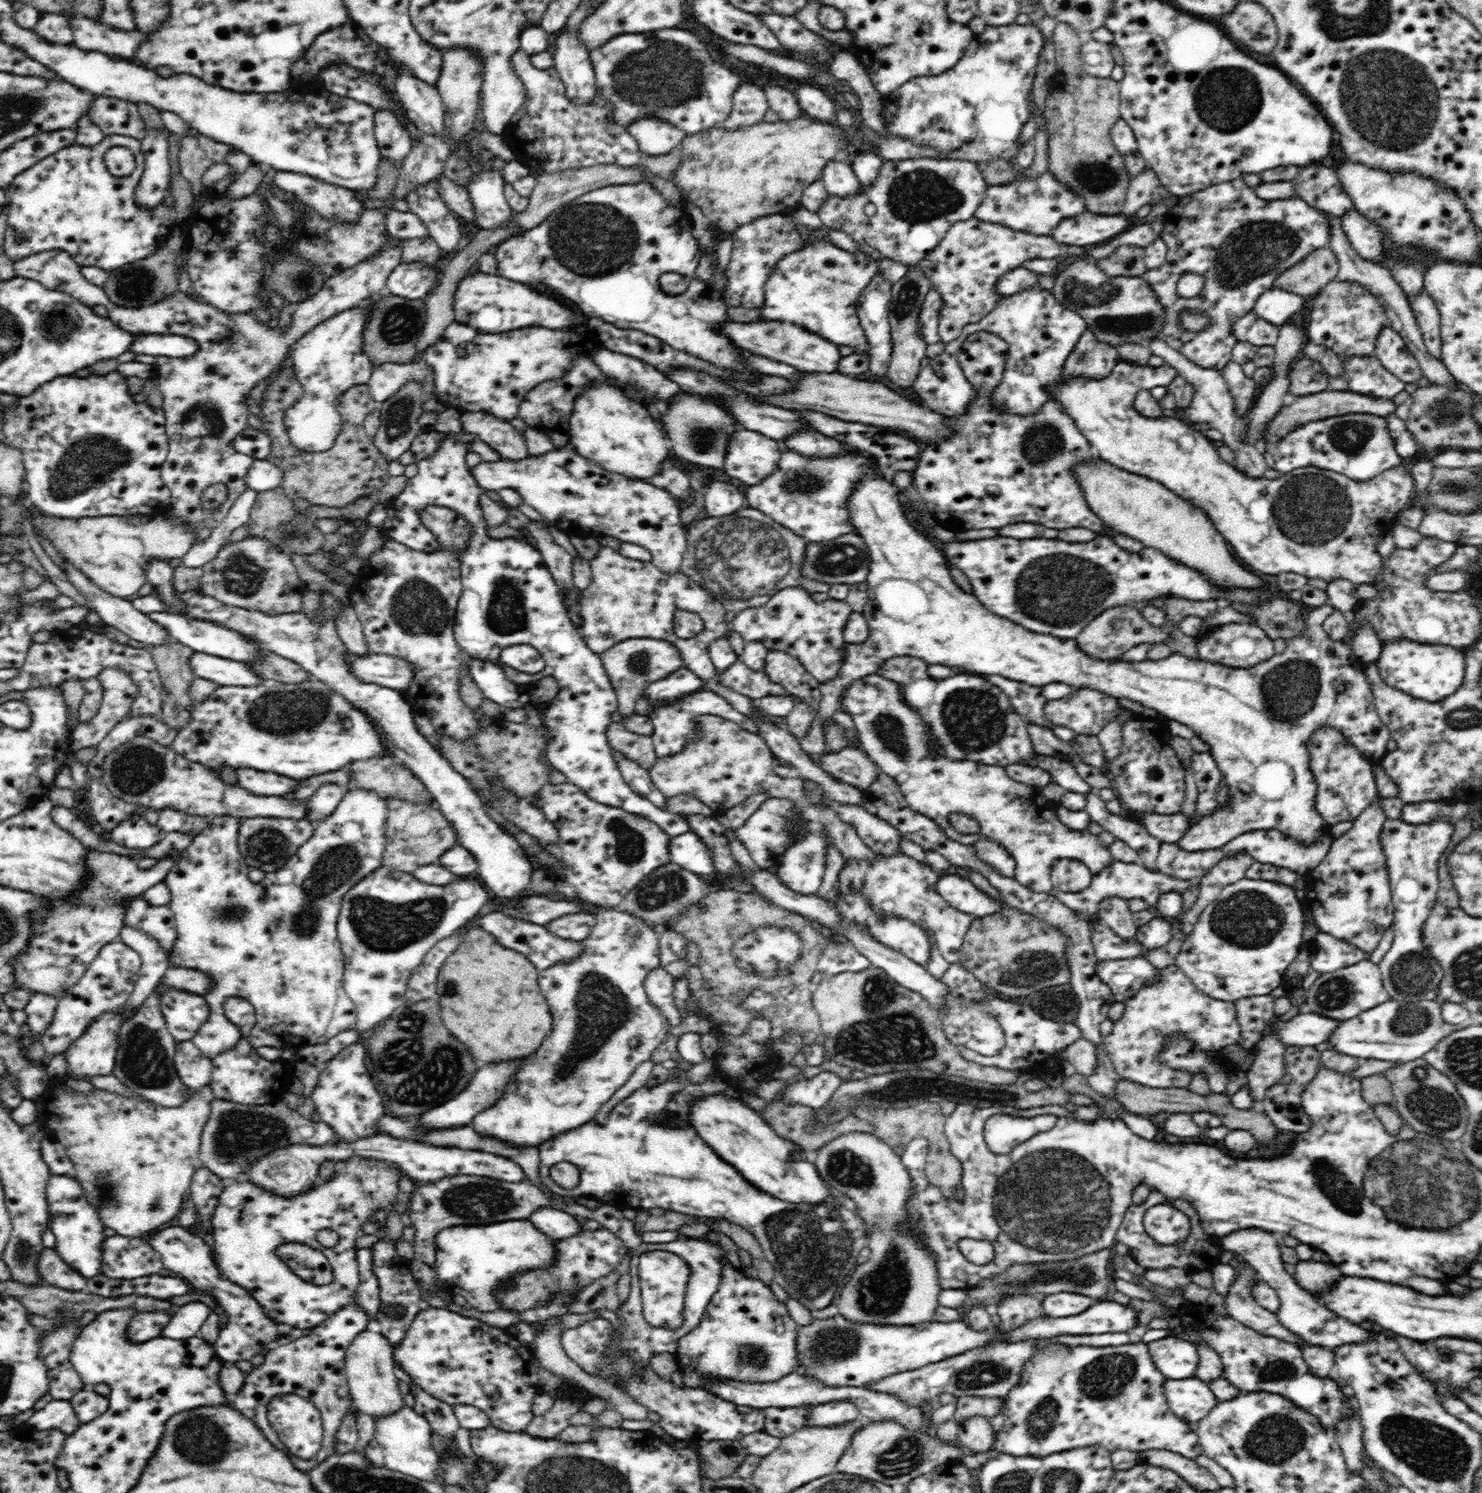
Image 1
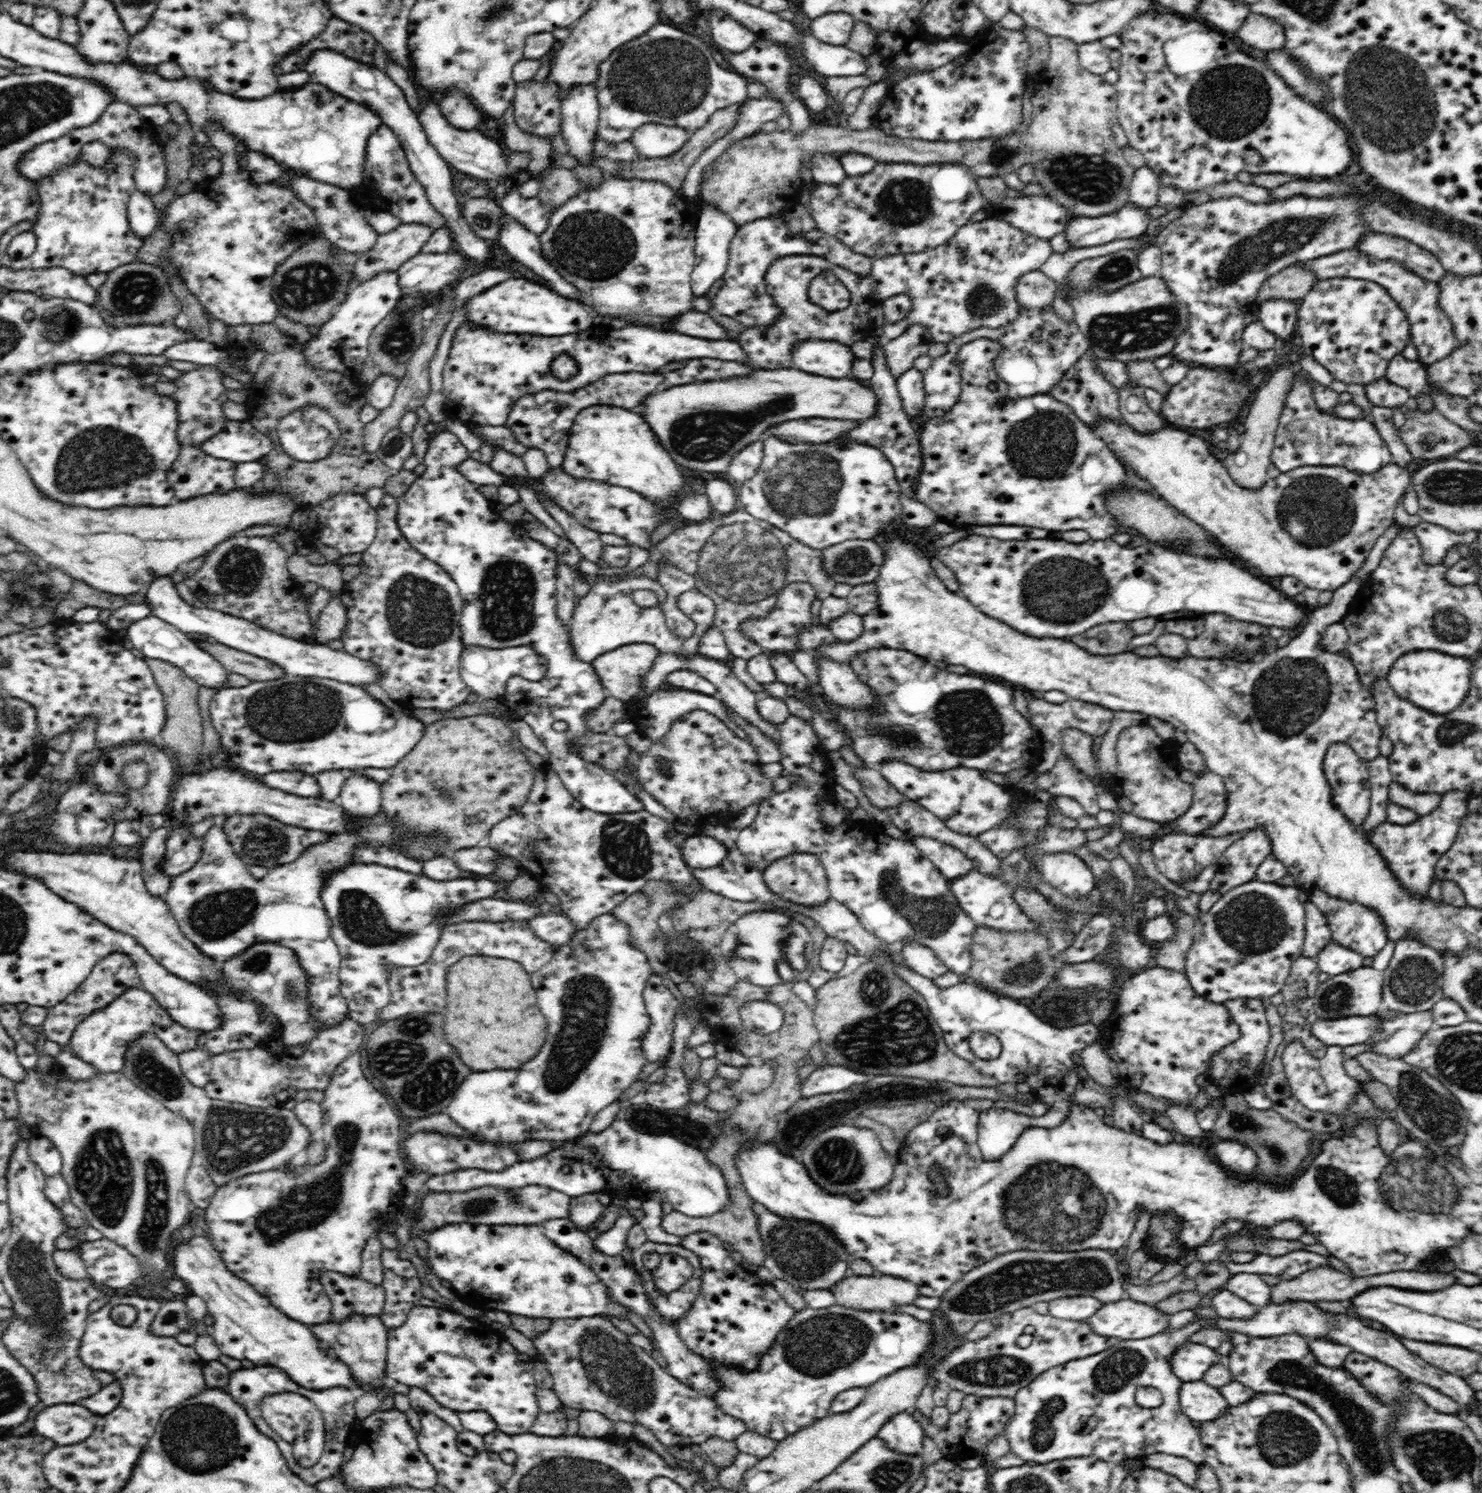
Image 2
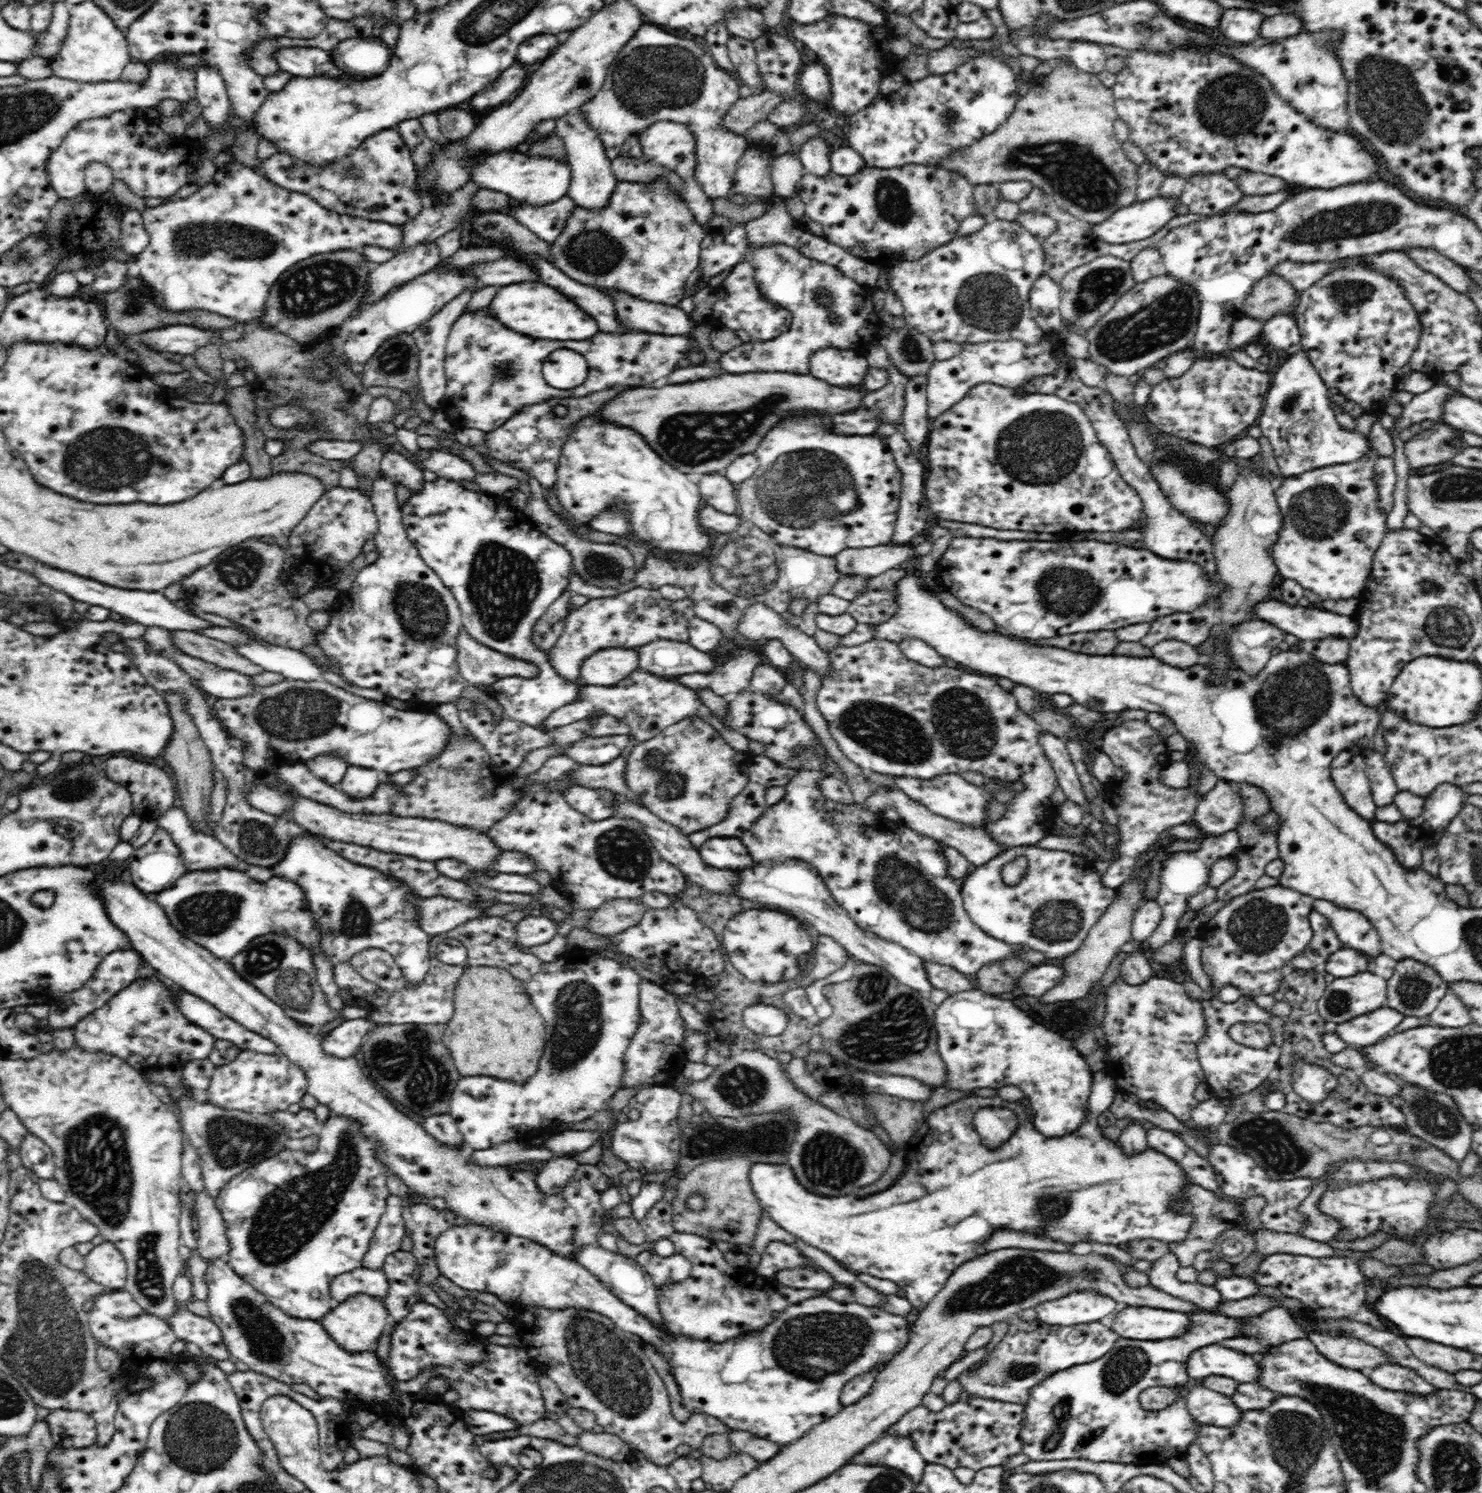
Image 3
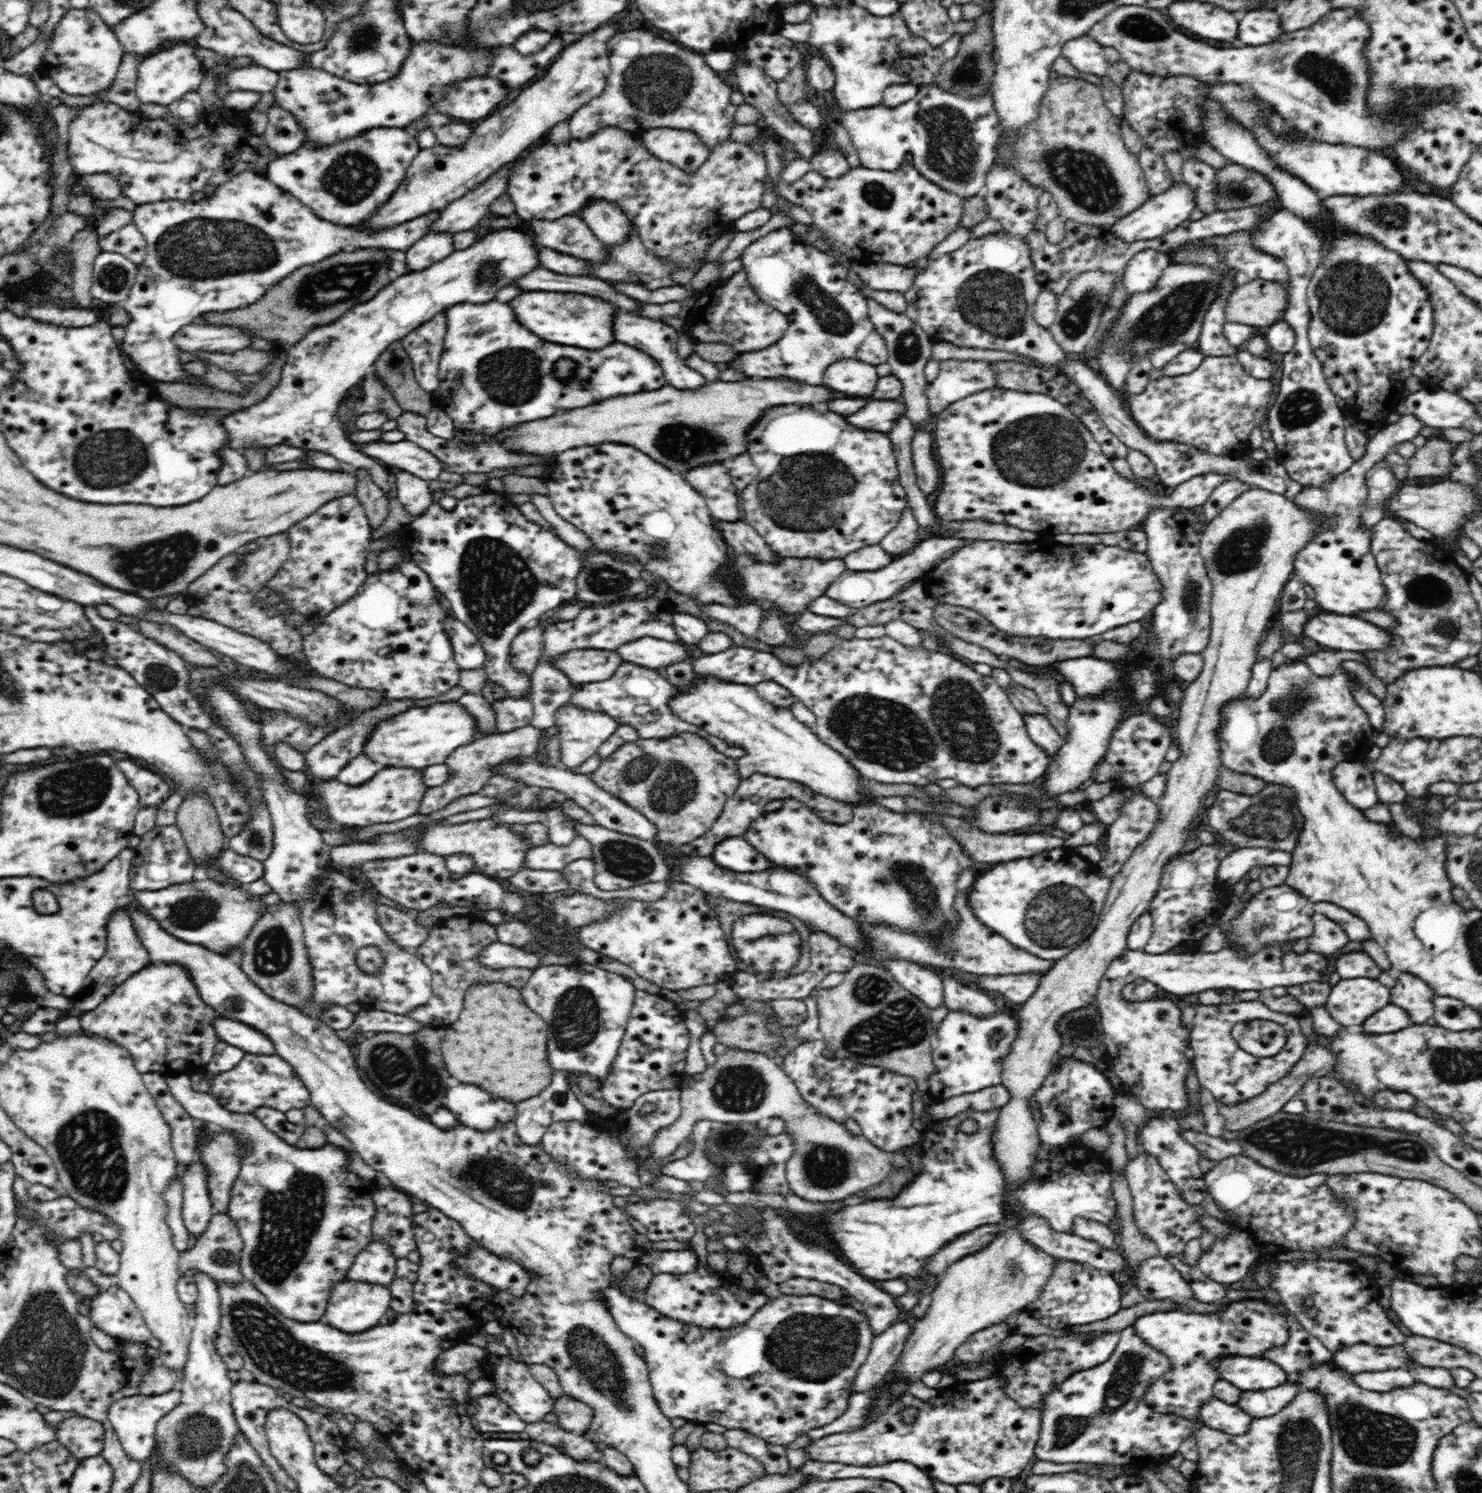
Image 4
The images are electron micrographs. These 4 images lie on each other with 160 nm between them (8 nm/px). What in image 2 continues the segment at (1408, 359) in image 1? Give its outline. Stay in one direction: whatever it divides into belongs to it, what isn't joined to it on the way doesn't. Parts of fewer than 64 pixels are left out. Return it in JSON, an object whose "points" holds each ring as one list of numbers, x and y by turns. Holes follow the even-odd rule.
{"points":[[1402,354,1388,363,1385,376,1388,381,1402,387,1406,395,1416,397,1427,389,1426,365,1406,360,1402,358]]}

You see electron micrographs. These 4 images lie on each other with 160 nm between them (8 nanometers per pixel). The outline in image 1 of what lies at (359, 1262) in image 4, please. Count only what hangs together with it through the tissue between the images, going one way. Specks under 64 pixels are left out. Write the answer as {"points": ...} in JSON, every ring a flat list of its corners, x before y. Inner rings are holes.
{"points":[[282,1243,277,1255,304,1280,317,1285,329,1285,334,1278,329,1260,322,1251,304,1243],[353,1297,346,1306,330,1314,323,1323,315,1325,307,1335,285,1345,279,1344,278,1348,273,1350,270,1349,265,1354,261,1365,252,1367,250,1372,245,1373,244,1385,240,1388,238,1395,231,1397,232,1407,254,1421,256,1427,264,1433,264,1437,272,1442,274,1447,286,1452,296,1469,306,1474,324,1460,328,1460,330,1456,336,1455,338,1429,342,1426,342,1420,356,1409,345,1374,344,1352,346,1352,346,1346,354,1340,354,1336,366,1329,366,1325,371,1320,374,1318,362,1310],[284,1394,296,1394,308,1398,321,1413,324,1438,318,1456,311,1460,304,1460,289,1453,268,1421,267,1405,271,1398]]}

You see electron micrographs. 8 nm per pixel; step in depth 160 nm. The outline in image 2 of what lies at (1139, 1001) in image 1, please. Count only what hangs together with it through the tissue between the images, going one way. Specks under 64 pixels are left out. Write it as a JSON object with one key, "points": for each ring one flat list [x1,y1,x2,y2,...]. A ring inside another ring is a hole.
{"points":[[1155,965,1120,983,1120,988,1109,998,1113,1002,1113,1011,1108,1020,1113,1028,1103,1048,1118,1068,1118,1085,1127,1090,1148,1093,1154,1099,1166,1099,1163,1114,1174,1122,1176,1132,1184,1136,1202,1136,1205,1130,1200,1128,1196,1110,1191,1105,1201,1092,1196,1078,1209,1070,1209,1060,1216,1050,1232,1045,1242,1034,1228,1009,1222,1003,1200,996,1185,974]]}

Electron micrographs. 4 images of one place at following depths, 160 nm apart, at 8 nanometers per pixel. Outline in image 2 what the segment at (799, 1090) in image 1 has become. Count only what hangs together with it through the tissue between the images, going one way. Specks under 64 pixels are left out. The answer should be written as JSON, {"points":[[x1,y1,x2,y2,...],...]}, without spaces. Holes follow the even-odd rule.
{"points":[[824,1064,816,1068,801,1086,803,1096,837,1093,849,1086,866,1084,872,1076,856,1072,845,1066]]}

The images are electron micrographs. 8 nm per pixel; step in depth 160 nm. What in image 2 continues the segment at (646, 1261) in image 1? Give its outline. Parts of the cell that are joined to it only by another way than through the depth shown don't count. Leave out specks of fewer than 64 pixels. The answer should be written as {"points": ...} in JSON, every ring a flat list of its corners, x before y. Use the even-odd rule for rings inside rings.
{"points":[[663,1254,661,1255,660,1265,652,1273,659,1292,674,1292,692,1276,692,1265,676,1254]]}

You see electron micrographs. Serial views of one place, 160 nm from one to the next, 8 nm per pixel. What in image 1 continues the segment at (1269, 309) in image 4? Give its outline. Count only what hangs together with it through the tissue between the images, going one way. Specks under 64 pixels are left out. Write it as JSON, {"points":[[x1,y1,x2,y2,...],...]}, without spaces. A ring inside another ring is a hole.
{"points":[[1328,246,1311,252,1285,270,1274,280,1273,286,1305,297,1317,294,1322,286,1337,278,1338,271,1338,259]]}

